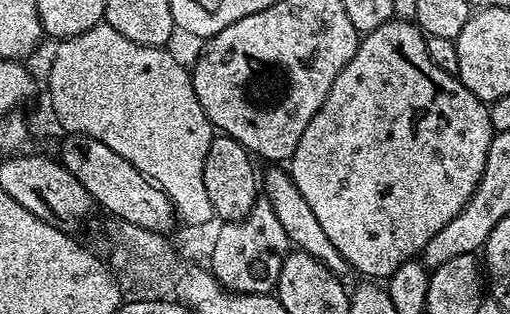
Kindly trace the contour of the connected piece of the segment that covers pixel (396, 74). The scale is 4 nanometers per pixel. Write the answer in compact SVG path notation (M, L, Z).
M393 17L386 25L378 25L378 29L367 32L361 38L354 57L350 57L342 73L338 73L334 85L330 85L330 93L322 109L314 113L314 121L306 125L306 133L302 133L302 141L298 141L298 149L294 149L290 160L290 174L294 185L298 185L298 193L306 197L314 217L318 217L318 225L322 225L326 237L330 237L330 245L334 245L334 249L338 249L338 253L346 257L353 272L361 271L364 277L372 281L387 280L403 263L415 260L423 251L426 241L430 241L430 237L434 237L434 233L438 233L442 225L450 225L450 221L454 221L454 217L462 213L466 201L470 201L486 169L486 157L492 144L494 132L486 104L474 97L474 93L470 93L470 89L466 89L466 85L462 85L457 76L438 69L438 65L430 61L430 53L426 53L427 44L424 32L415 22L406 19Z

